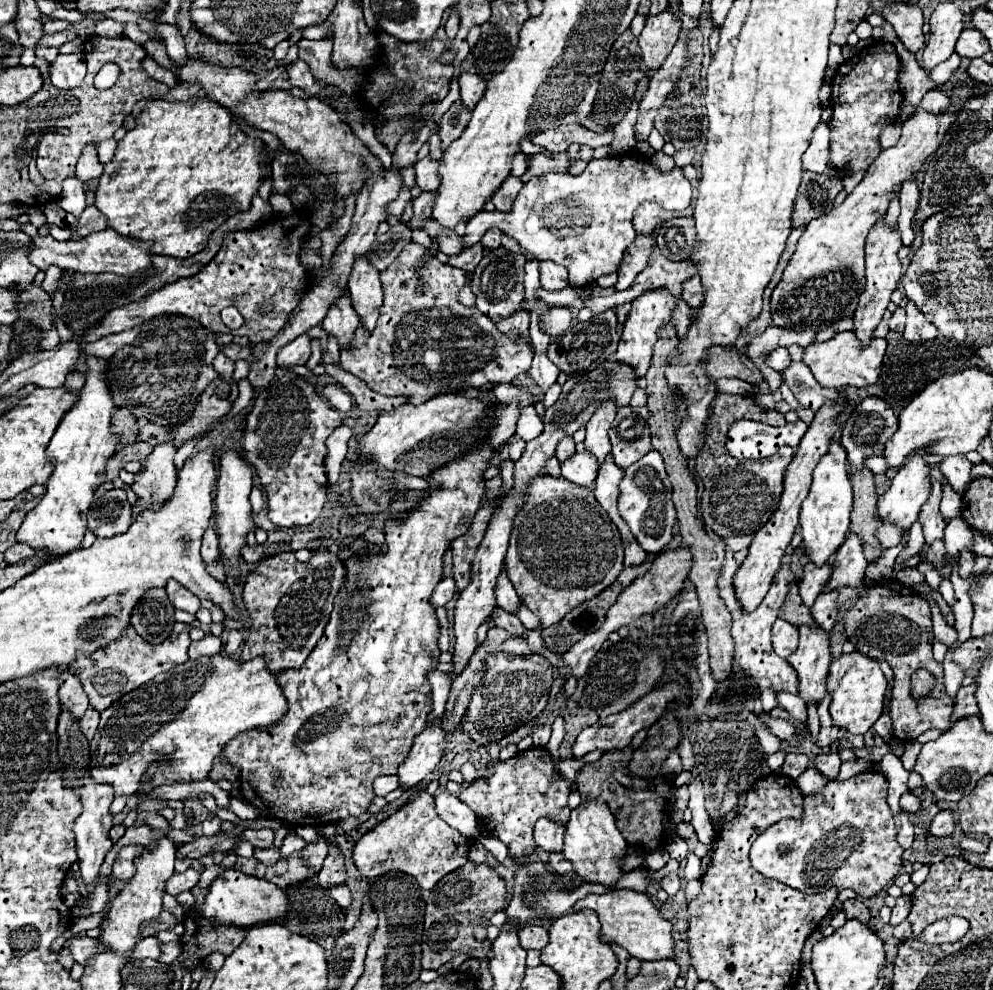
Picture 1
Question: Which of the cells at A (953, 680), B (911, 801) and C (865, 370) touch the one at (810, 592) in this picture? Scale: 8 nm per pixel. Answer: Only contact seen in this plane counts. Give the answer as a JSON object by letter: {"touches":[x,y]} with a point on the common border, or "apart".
{"A":"apart","B":"apart","C":"apart"}

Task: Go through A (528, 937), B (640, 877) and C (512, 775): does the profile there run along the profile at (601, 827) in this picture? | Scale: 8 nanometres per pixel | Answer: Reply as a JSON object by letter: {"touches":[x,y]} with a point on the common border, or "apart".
{"A":"apart","B":{"touches":[617,879]},"C":{"touches":[569,817]}}

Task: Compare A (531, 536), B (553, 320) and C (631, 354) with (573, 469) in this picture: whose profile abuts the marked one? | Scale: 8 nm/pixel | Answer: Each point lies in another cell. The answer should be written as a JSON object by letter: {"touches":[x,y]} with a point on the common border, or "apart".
{"A":{"touches":[575,483]},"B":"apart","C":"apart"}

